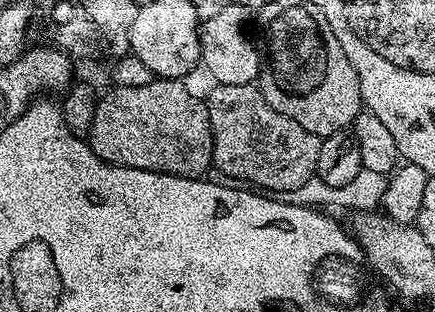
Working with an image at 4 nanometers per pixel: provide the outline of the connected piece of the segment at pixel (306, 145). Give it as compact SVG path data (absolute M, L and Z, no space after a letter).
M215 84L210 97L205 98L208 119L212 127L213 168L219 169L226 178L234 183L245 183L258 191L270 195L290 195L302 189L310 180L315 180L320 159L322 138L312 135L312 131L304 131L296 119L288 119L288 115L280 115L262 97L262 90L257 84L220 85Z

